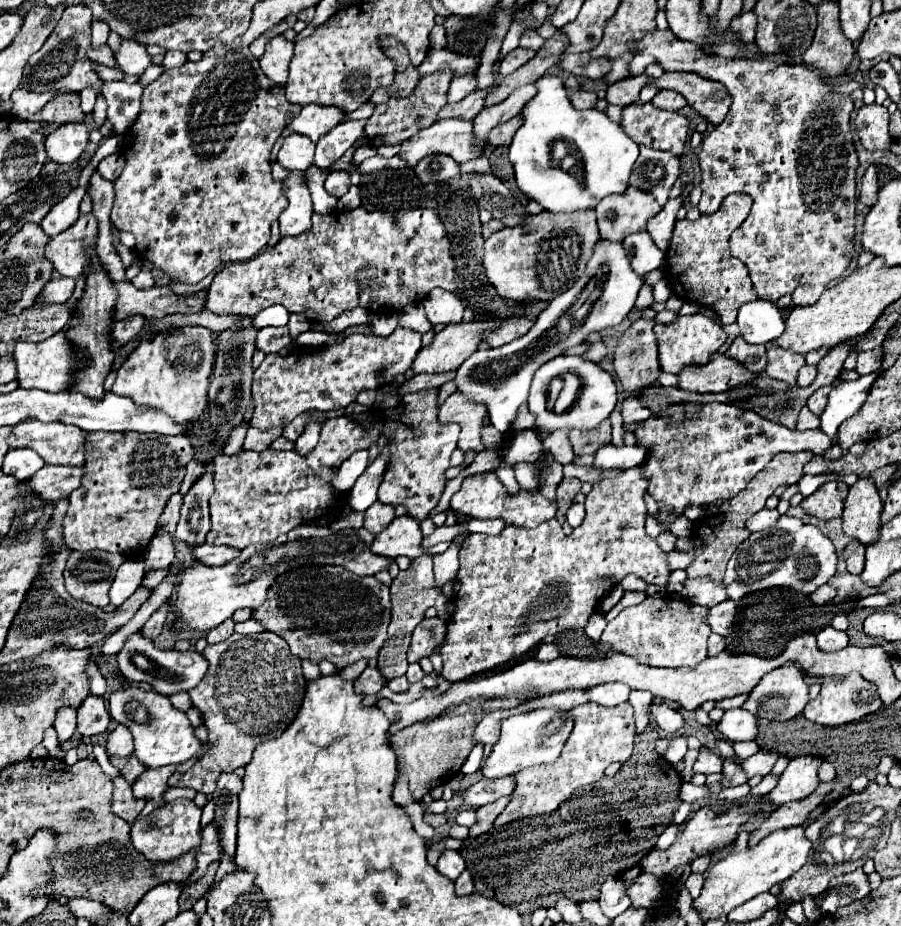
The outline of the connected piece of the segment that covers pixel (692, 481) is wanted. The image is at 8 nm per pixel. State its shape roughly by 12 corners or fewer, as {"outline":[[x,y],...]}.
{"outline":[[672,404],[636,432],[648,492],[730,500],[780,452],[824,454],[730,404]]}

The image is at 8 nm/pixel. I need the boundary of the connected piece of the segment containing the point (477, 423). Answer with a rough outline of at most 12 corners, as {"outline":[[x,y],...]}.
{"outline":[[454,392],[438,420],[460,424],[458,448],[482,452],[482,420],[488,410]]}

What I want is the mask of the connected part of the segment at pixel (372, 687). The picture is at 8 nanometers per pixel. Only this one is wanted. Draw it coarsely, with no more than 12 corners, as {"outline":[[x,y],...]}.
{"outline":[[378,668],[356,678],[358,694],[376,694],[386,686]]}

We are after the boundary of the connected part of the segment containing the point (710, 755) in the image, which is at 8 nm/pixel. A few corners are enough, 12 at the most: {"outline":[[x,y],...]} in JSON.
{"outline":[[700,748],[694,772],[722,772],[722,758]]}

